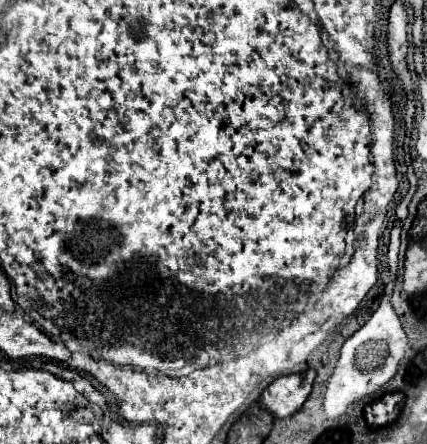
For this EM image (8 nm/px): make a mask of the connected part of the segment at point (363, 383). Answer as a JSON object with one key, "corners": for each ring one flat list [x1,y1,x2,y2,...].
{"corners":[[394,277,386,285,380,307,372,313,370,321,362,329,358,329,350,339,346,339,346,343,342,345,340,359,336,363,332,377,328,379,326,395,324,395,324,415,328,419,344,417,356,401,384,389,398,371,398,363,404,357,408,339,406,339,406,333,400,325,398,315,394,313,390,301,388,301,392,287,394,287]]}

